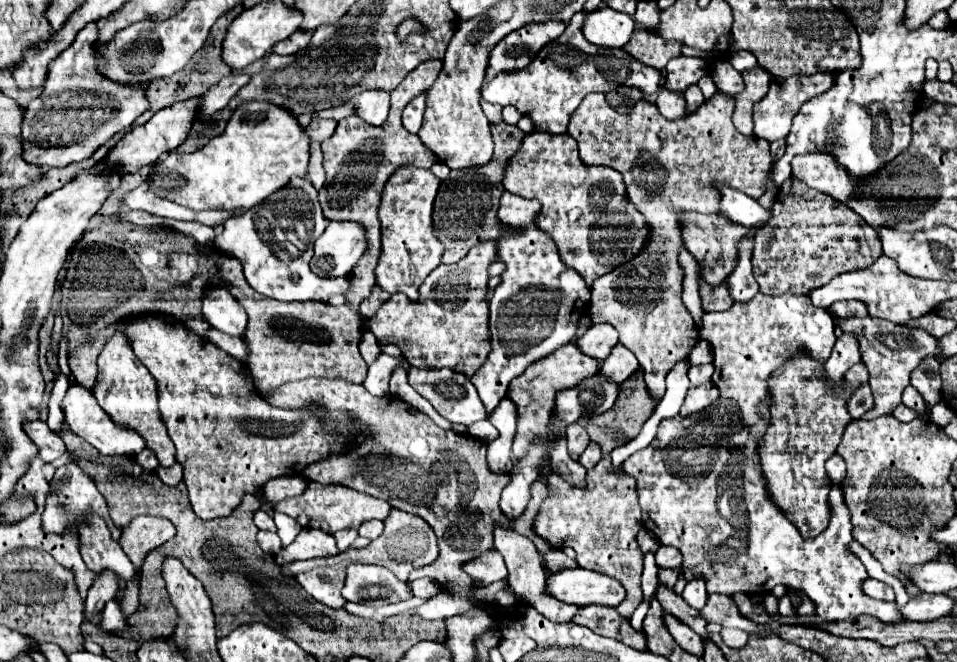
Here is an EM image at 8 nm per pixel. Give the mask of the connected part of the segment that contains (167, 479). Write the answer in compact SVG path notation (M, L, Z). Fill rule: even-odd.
M174 464L174 466L168 468L158 467L156 474L158 474L158 478L160 478L164 484L168 484L168 486L174 486L174 484L178 484L178 482L182 480L182 468L180 468L178 464Z

